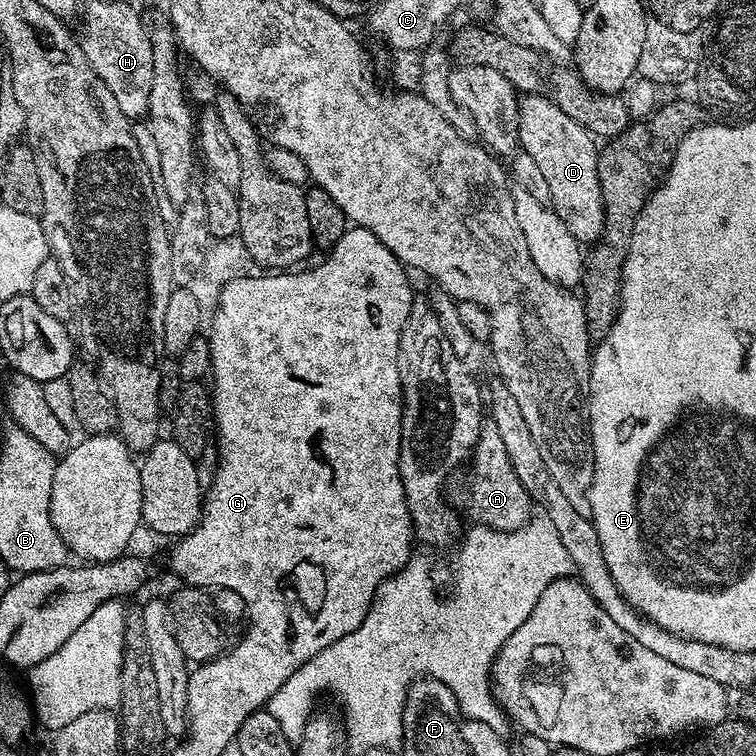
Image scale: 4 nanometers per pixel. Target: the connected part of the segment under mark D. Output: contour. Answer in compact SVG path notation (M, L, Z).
M521 95L518 106L518 126L520 127L519 147L534 162L538 162L546 182L550 186L550 205L553 212L566 222L566 230L581 245L588 246L599 240L604 233L604 203L598 182L597 141L574 118L569 118L563 110L558 110L554 102L541 96Z

